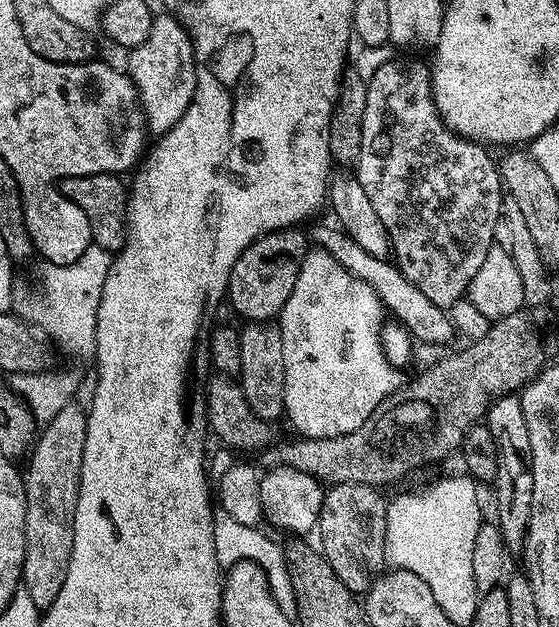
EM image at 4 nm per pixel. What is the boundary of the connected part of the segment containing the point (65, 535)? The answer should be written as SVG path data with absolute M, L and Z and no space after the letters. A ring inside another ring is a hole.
M70 403L50 422L43 425L35 444L29 470L24 470L25 502L25 558L21 579L27 595L31 595L35 607L42 611L55 603L63 579L67 579L67 567L71 563L73 528L75 527L75 503L79 499L81 464L83 463L83 439L87 439L86 410Z

